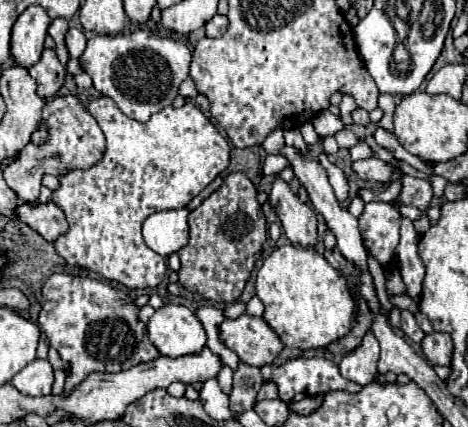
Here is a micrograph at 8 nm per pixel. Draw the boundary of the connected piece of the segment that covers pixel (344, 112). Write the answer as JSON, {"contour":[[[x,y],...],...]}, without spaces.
{"contour":[[[345,95],[345,97],[343,97],[339,109],[341,109],[341,121],[343,121],[343,125],[351,125],[351,123],[353,123],[353,119],[351,119],[351,111],[357,109],[355,101],[351,99],[351,95]]]}

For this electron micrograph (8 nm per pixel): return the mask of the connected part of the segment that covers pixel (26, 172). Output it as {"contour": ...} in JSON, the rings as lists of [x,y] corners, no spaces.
{"contour":[[[57,95],[43,107],[43,119],[47,125],[47,139],[39,145],[27,143],[19,157],[5,167],[7,185],[25,201],[37,201],[43,175],[61,177],[73,169],[89,169],[101,161],[105,153],[105,135],[99,129],[93,115],[75,95]]]}

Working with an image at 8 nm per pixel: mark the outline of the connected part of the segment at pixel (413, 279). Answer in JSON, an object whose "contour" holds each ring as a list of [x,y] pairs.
{"contour":[[[403,217],[403,221],[401,221],[401,241],[399,241],[395,259],[399,261],[399,269],[401,269],[401,277],[403,277],[407,295],[413,301],[419,303],[421,283],[423,283],[423,277],[425,277],[425,267],[423,267],[423,261],[419,259],[417,243],[419,243],[419,235],[413,227],[413,221]]]}

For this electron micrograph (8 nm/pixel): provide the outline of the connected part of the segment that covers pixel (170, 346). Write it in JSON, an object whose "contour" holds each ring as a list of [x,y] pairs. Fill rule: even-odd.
{"contour":[[[165,303],[153,313],[147,321],[147,335],[159,353],[167,357],[181,357],[201,351],[207,341],[195,313],[173,303]]]}

